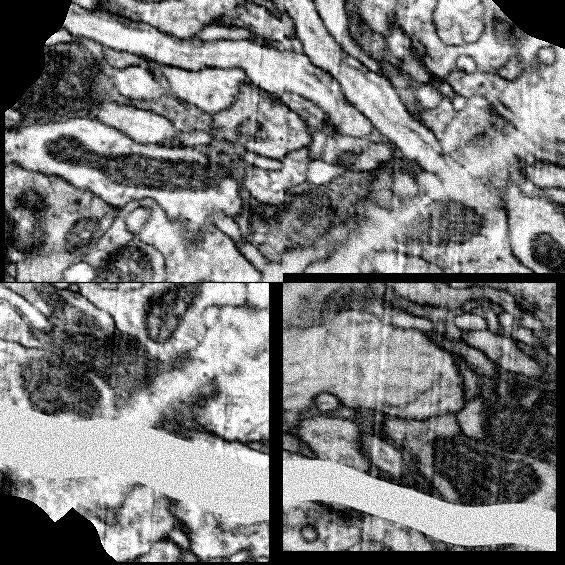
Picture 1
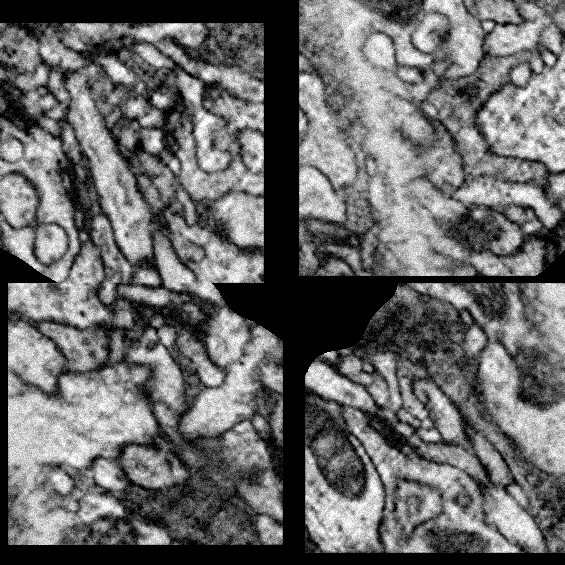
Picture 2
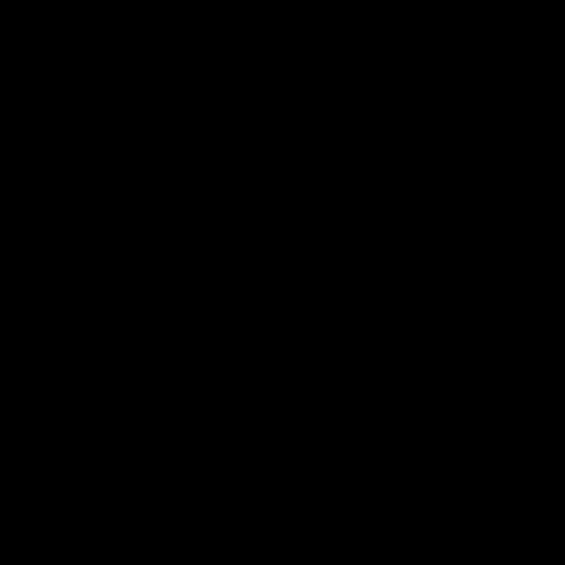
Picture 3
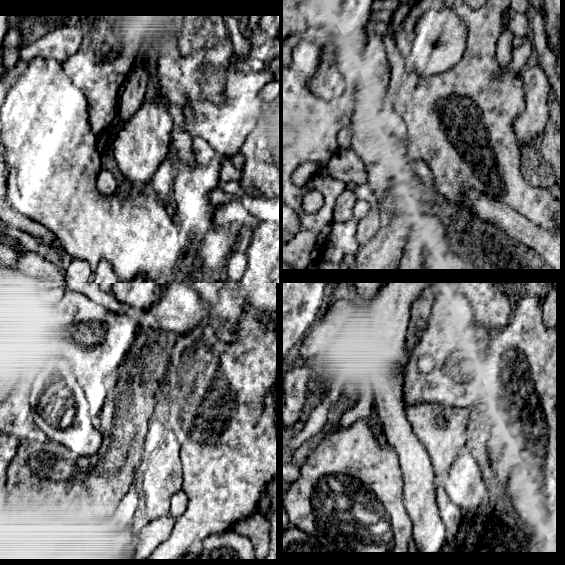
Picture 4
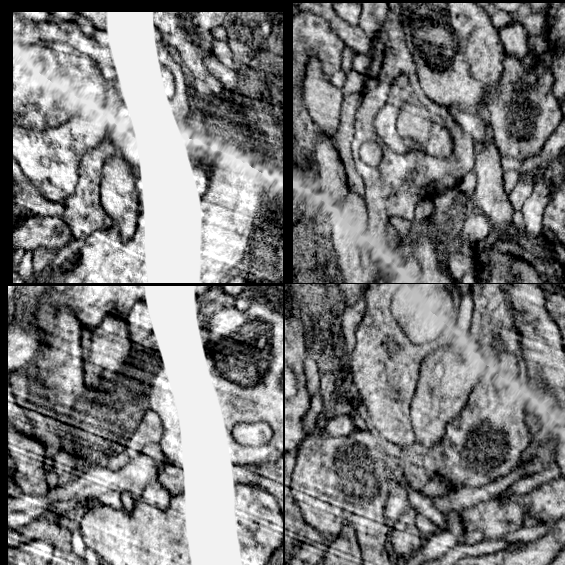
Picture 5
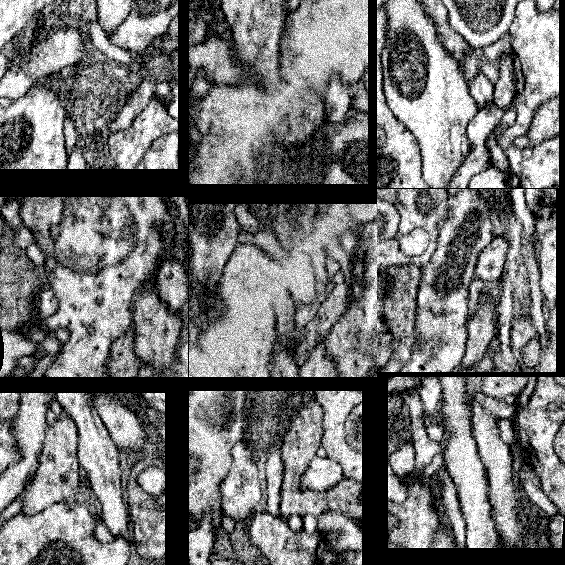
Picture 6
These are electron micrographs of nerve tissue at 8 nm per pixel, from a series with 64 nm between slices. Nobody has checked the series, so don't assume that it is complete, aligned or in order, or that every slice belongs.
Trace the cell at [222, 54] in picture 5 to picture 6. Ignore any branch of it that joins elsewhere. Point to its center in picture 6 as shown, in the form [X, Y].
[266, 242]

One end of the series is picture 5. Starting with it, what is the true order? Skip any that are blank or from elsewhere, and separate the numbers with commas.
5, 2, 6, 1, 4

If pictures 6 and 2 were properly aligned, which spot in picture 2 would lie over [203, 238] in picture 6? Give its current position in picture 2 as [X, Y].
[512, 320]

